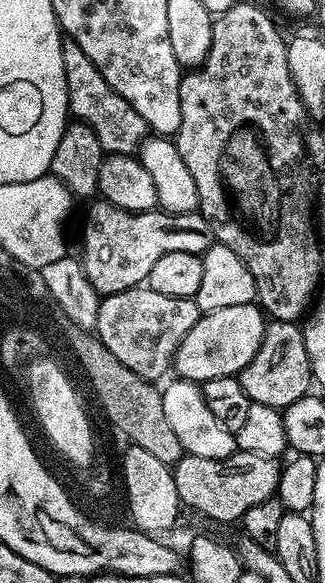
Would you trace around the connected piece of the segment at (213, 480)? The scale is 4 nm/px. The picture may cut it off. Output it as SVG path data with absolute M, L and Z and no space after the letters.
M241 450L225 459L185 453L172 467L172 476L181 504L187 510L189 507L190 510L197 511L208 519L217 519L220 523L236 523L248 510L276 495L281 468L276 459Z

